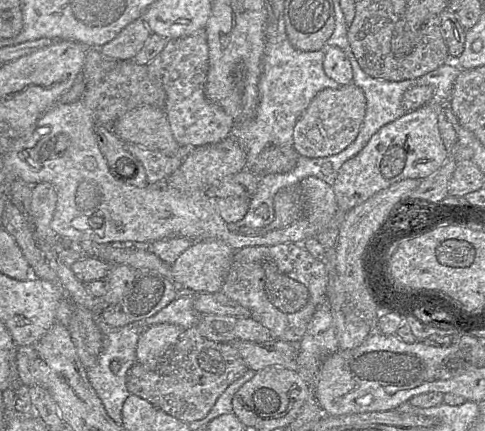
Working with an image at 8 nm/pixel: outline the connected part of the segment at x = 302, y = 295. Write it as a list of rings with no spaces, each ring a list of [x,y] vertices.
[[[283,243],[250,246],[234,252],[221,292],[248,308],[252,317],[268,328],[276,339],[297,344],[320,304],[326,299],[327,273],[324,260],[314,258],[302,244]]]

